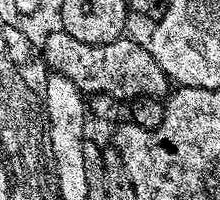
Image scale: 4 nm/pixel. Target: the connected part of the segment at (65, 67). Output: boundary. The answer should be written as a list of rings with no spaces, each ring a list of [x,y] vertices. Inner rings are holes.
[[[55,28],[46,38],[46,43],[40,46],[40,53],[46,60],[46,65],[55,74],[68,76],[76,88],[82,90],[83,95],[107,94],[116,96],[120,100],[133,100],[140,96],[152,96],[165,99],[171,93],[172,83],[170,77],[156,64],[152,52],[145,45],[133,42],[130,36],[116,39],[112,44],[84,44],[84,40],[76,40],[76,36],[68,36],[68,32],[61,28]]]

